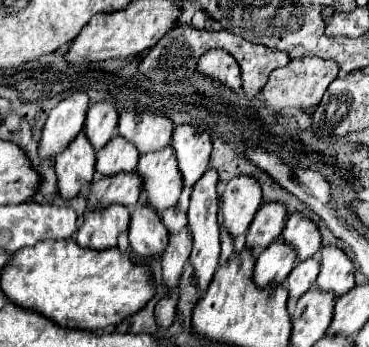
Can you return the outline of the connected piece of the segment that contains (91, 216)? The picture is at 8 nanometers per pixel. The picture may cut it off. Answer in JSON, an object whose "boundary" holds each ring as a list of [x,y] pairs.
{"boundary":[[[108,205],[104,209],[86,207],[84,225],[76,235],[76,241],[82,247],[92,247],[98,251],[116,247],[116,237],[128,229],[128,223],[130,209],[124,205]]]}

